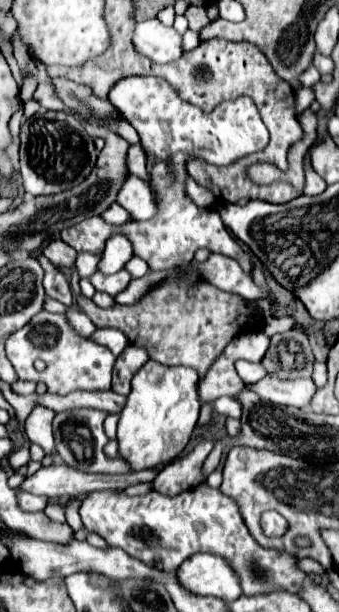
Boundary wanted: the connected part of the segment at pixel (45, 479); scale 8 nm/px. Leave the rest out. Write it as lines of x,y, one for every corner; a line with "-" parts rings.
51,464
43,466
33,476
25,478
19,490
25,490
29,494
41,494
47,498
59,498
127,486
129,482
125,482
125,474
87,474
67,464

